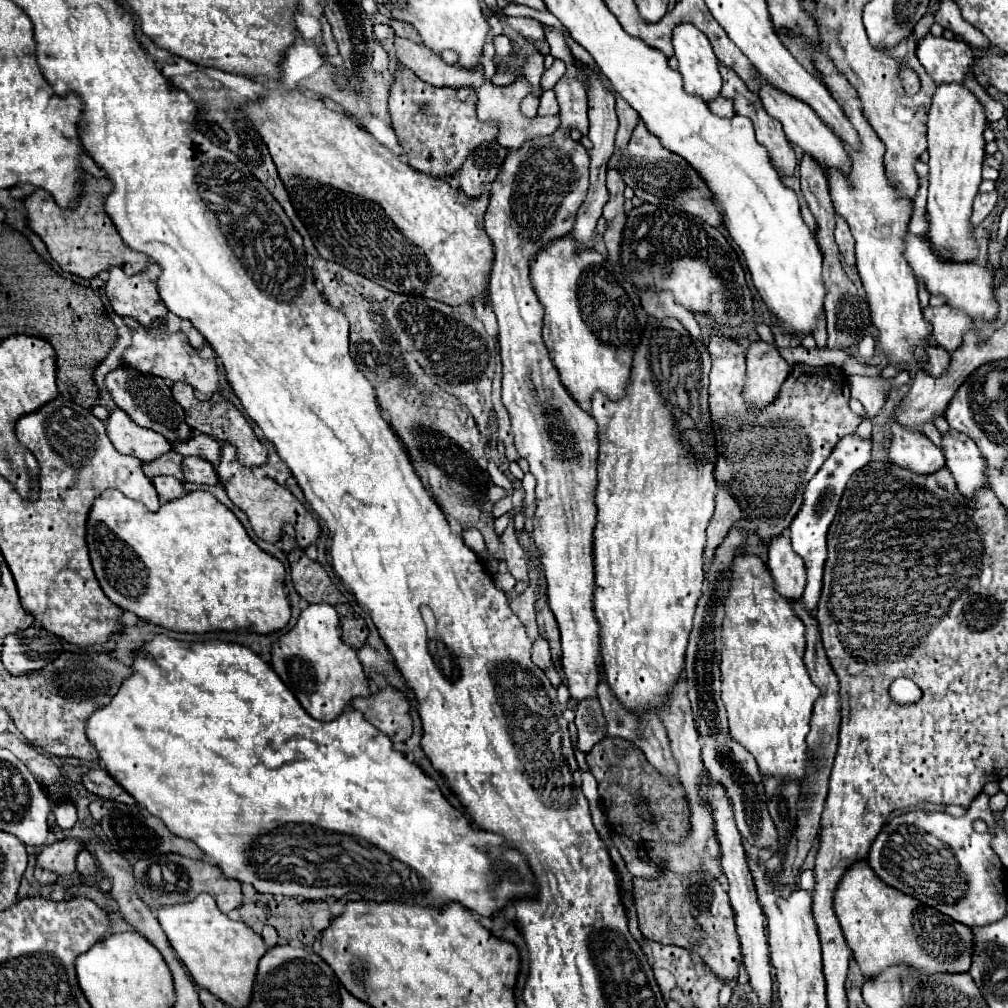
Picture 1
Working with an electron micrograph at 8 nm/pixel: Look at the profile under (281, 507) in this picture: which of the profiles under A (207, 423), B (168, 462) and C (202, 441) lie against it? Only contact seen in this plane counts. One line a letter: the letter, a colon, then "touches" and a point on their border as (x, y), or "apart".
A: touches (237, 454)
B: apart
C: touches (220, 455)

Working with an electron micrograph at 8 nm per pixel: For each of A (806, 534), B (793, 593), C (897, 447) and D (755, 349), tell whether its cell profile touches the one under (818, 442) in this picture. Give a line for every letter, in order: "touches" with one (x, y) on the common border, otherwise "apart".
A: touches (814, 476)
B: touches (778, 536)
C: apart
D: touches (745, 383)

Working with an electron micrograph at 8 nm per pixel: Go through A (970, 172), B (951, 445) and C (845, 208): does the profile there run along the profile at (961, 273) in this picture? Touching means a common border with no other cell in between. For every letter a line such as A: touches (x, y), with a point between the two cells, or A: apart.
A: touches (962, 262)
B: apart
C: touches (905, 255)

